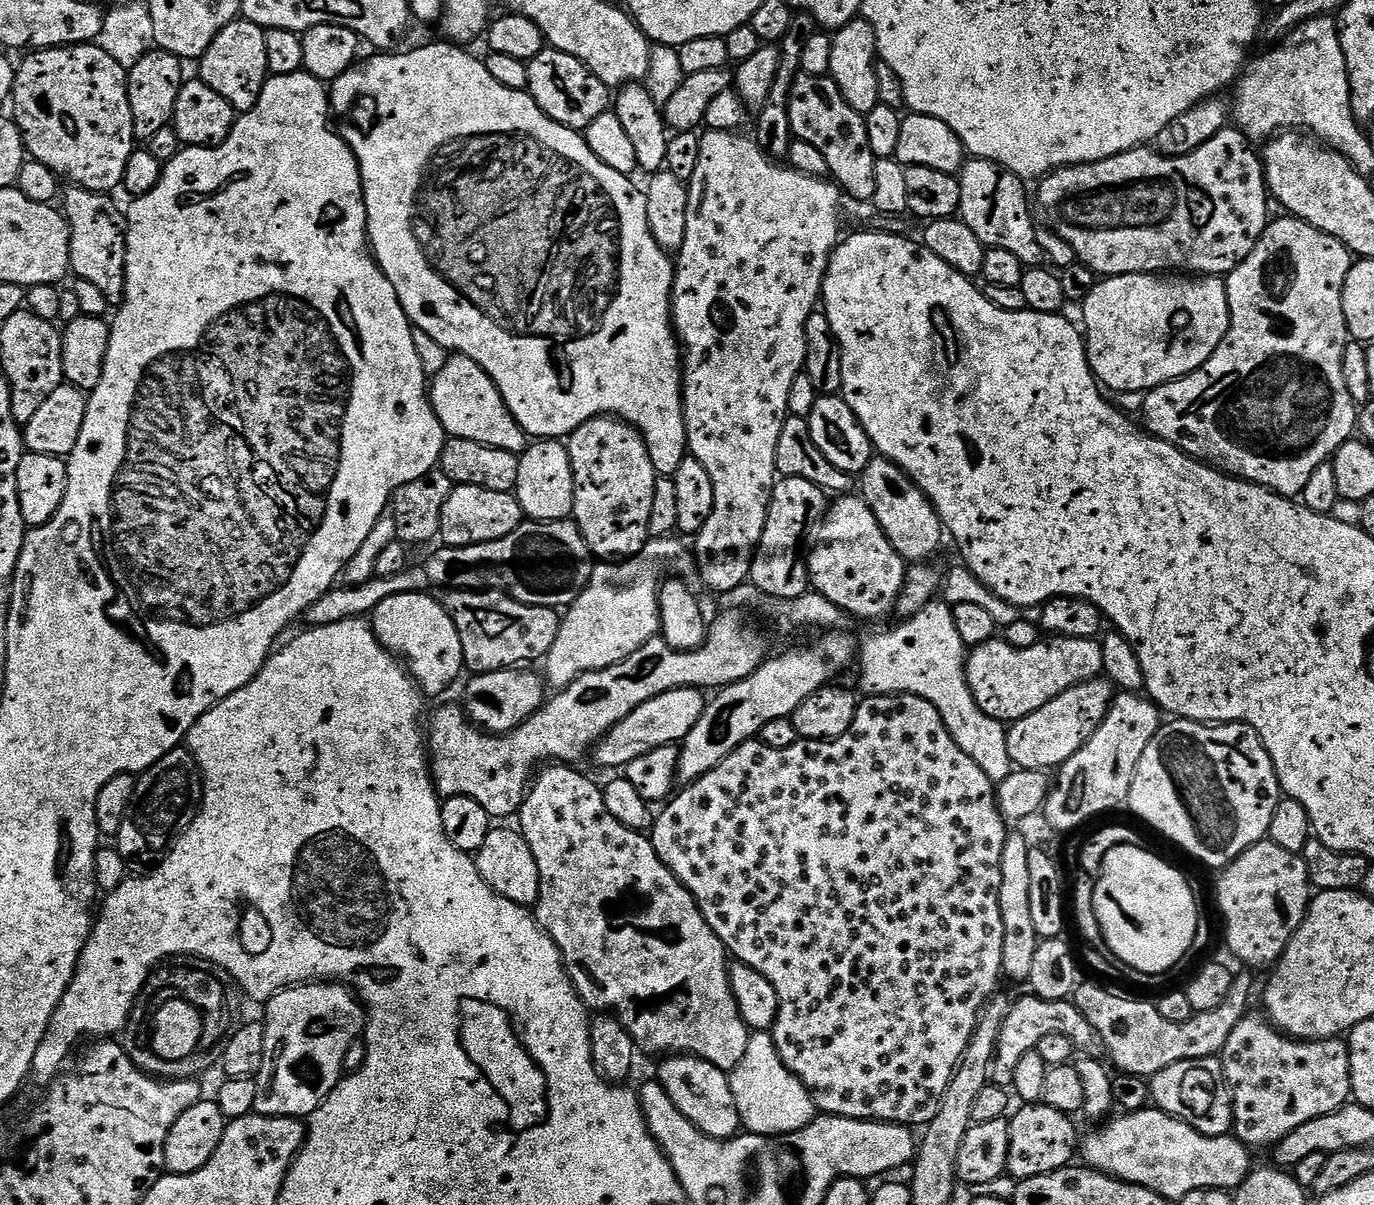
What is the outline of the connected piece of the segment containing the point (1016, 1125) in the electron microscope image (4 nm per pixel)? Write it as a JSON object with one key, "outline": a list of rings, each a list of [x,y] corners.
{"outline":[[[1043,1102],[1038,1104],[1024,1104],[1013,1111],[1010,1116],[1008,1129],[1010,1130],[1010,1150],[1008,1151],[1007,1175],[1013,1176],[1013,1181],[1029,1180],[1042,1174],[1056,1172],[1060,1168],[1067,1168],[1073,1163],[1072,1155],[1078,1152],[1078,1136],[1076,1140],[1076,1124],[1067,1112],[1059,1112]]]}

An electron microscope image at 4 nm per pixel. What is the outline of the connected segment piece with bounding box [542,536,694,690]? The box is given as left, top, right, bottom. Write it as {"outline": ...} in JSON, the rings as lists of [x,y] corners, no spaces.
{"outline":[[[672,536],[652,538],[637,556],[619,562],[600,562],[593,567],[588,584],[563,613],[558,638],[554,638],[554,646],[550,646],[548,655],[542,661],[543,675],[551,687],[553,684],[553,689],[559,690],[570,686],[570,682],[574,682],[587,672],[614,666],[630,654],[634,654],[634,650],[646,646],[646,642],[660,636],[660,589],[662,587],[660,572],[677,568],[680,572],[691,573],[694,568],[693,553],[689,549],[687,552],[679,542],[681,543],[679,539]]]}

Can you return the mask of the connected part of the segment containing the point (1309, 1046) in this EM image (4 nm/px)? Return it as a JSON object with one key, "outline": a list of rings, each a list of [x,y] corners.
{"outline":[[[1244,1016],[1218,1057],[1232,1094],[1234,1135],[1252,1150],[1271,1149],[1298,1126],[1334,1114],[1352,1094],[1350,1058],[1343,1039],[1294,1040],[1260,1016]]]}

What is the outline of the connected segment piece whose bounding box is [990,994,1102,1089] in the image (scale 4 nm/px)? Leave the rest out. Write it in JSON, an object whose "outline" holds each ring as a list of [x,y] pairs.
{"outline":[[[1025,994],[1021,1000],[1011,1001],[1006,1018],[1002,1022],[1002,1030],[996,1039],[996,1053],[992,1059],[991,1083],[997,1084],[1002,1089],[1007,1089],[1014,1082],[1014,1069],[1022,1054],[1030,1054],[1036,1051],[1038,1042],[1047,1038],[1050,1034],[1066,1034],[1070,1038],[1073,1049],[1082,1051],[1084,1054],[1096,1054],[1101,1051],[1100,1039],[1090,1022],[1076,1007],[1071,999],[1066,1000],[1043,1000],[1040,996]]]}

